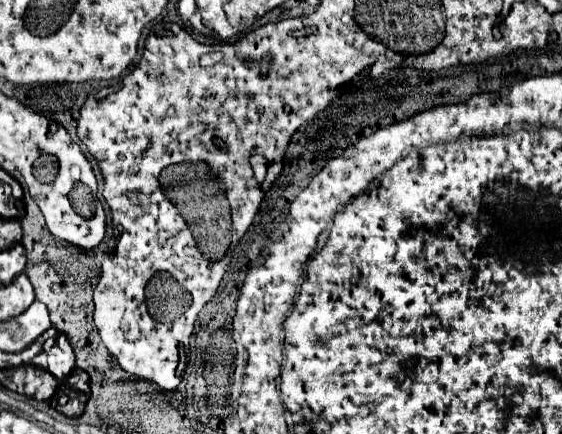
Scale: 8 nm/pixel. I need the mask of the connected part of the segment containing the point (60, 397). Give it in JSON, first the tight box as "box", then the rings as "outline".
{"box":[49,369,89,417],"outline":[[[75,369],[69,377],[57,383],[57,391],[49,399],[49,405],[67,417],[79,417],[89,401],[89,395],[89,375]]]}

